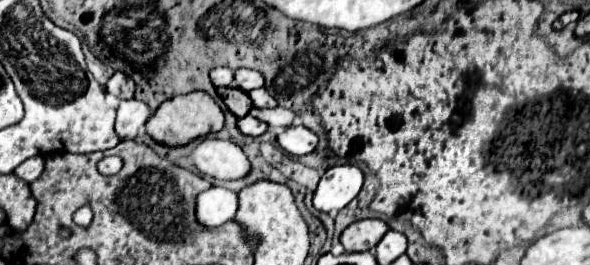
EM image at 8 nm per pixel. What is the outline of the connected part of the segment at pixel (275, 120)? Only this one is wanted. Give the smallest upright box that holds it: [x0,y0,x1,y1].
[249,107,295,129]

